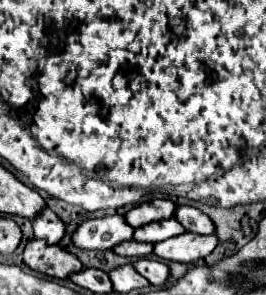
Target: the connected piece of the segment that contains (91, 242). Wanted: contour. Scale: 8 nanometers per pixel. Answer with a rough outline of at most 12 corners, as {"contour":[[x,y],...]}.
{"contour":[[125,216],[85,220],[73,234],[83,250],[113,250],[133,240]]}

